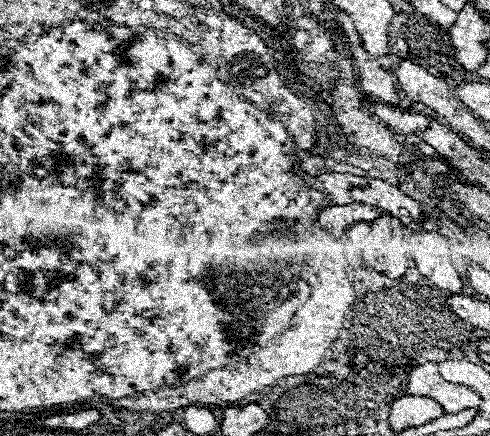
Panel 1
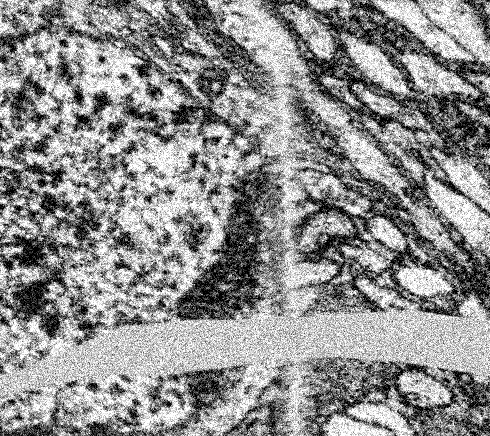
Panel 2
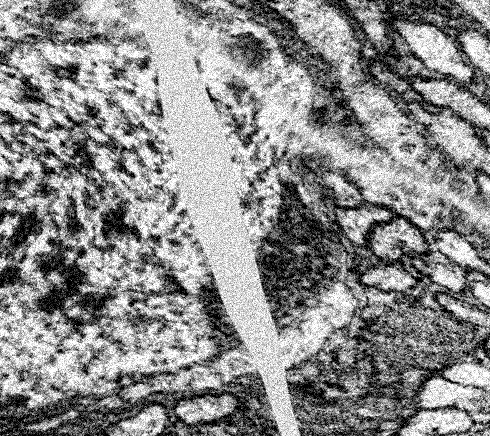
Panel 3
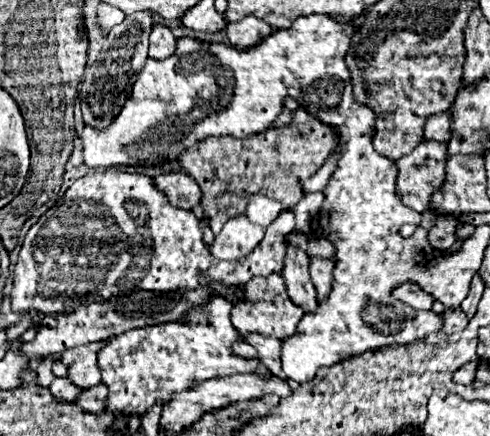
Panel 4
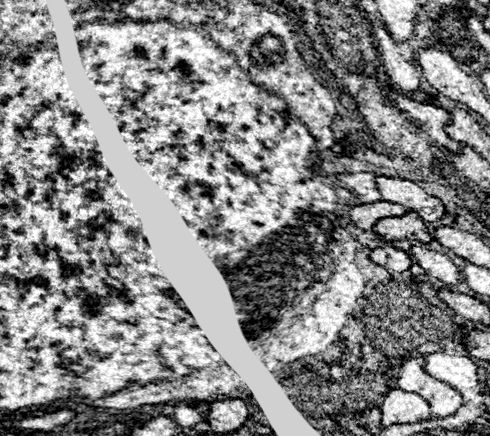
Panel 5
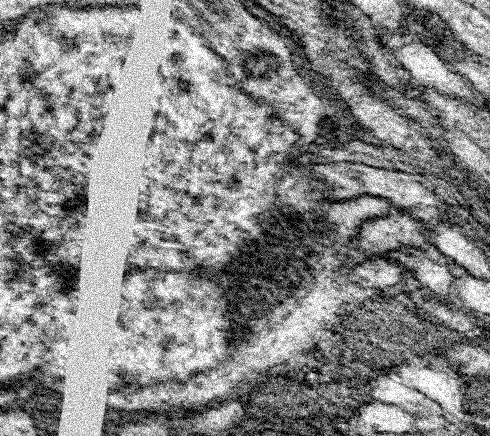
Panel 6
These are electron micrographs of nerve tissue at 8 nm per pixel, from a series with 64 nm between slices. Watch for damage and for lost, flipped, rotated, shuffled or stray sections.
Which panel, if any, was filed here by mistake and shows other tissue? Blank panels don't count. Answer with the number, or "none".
4

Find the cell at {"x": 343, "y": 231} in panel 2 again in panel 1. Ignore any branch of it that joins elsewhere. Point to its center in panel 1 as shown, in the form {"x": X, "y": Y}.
{"x": 384, "y": 231}

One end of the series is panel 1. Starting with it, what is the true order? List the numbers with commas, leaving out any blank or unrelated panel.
1, 5, 6, 3, 2

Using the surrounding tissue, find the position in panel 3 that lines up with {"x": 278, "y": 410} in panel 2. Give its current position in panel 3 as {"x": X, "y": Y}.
{"x": 331, "y": 356}

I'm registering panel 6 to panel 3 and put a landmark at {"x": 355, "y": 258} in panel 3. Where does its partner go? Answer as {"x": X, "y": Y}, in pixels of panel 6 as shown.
{"x": 337, "y": 259}

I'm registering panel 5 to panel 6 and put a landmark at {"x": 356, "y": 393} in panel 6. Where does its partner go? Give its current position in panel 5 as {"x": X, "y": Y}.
{"x": 375, "y": 385}

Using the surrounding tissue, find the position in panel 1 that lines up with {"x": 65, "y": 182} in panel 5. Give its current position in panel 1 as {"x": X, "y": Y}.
{"x": 67, "y": 179}

